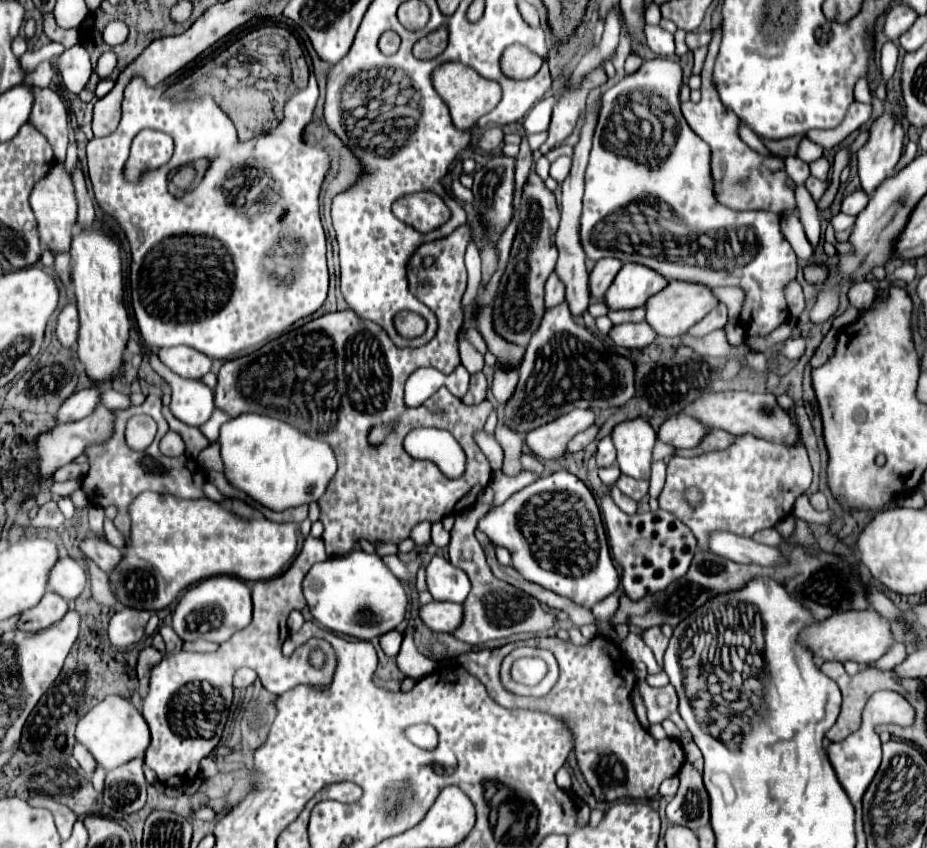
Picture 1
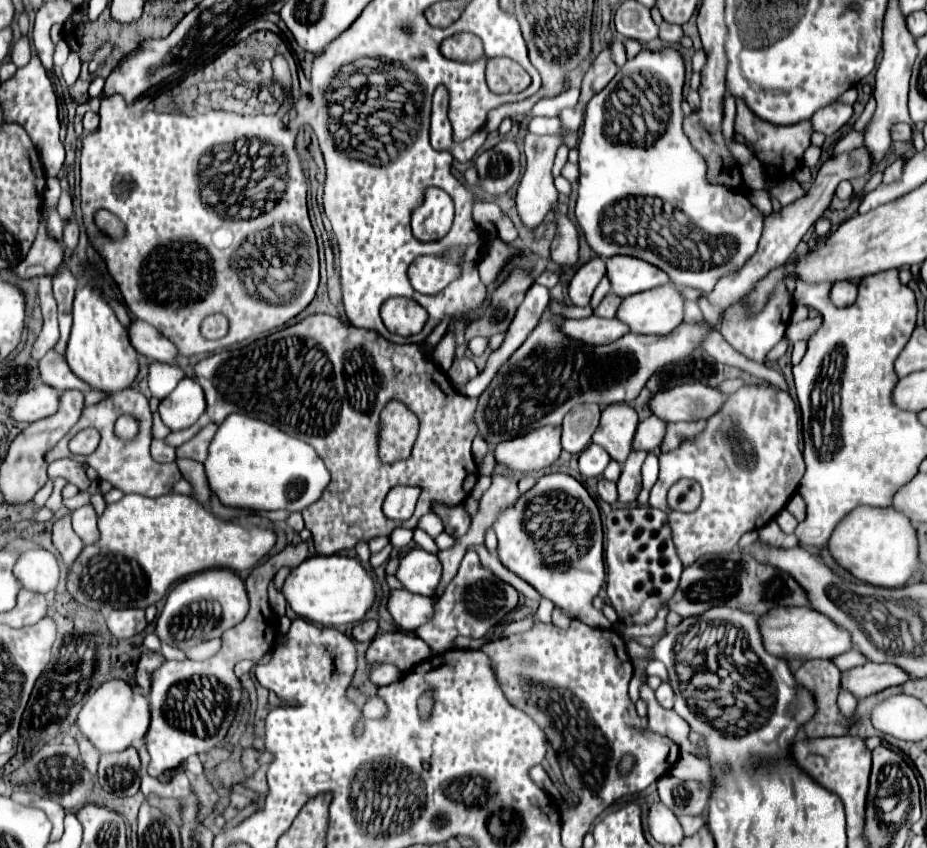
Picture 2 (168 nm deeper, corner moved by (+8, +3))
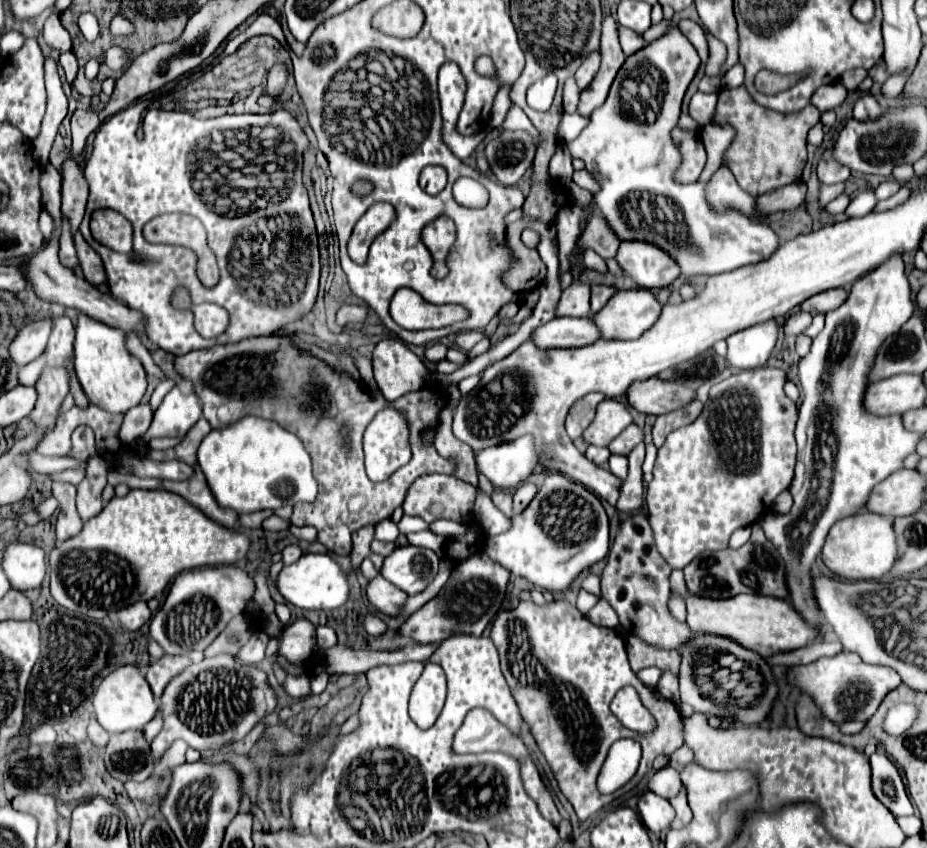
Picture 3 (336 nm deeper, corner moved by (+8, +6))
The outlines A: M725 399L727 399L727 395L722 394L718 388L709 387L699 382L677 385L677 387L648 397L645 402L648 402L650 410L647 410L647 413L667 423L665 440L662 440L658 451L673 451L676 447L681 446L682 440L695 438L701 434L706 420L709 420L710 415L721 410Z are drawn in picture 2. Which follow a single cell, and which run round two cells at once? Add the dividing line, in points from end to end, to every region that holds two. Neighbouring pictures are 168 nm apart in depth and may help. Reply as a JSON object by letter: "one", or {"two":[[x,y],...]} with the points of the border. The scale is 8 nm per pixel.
{"A":{"two":[[705,420],[698,418],[692,421],[677,421],[667,424]]}}

